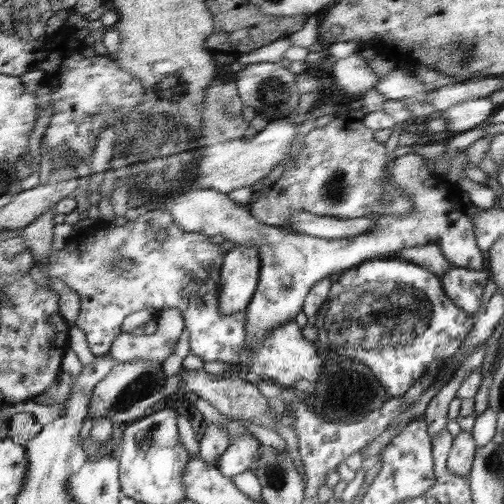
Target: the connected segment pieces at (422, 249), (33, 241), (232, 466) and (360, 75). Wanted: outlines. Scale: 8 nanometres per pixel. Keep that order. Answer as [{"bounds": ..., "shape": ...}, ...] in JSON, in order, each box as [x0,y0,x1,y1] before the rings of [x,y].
[{"bounds":[396,245,452,277],"shape":[[[426,245],[416,246],[412,248],[406,248],[396,252],[398,260],[406,260],[406,262],[412,262],[420,268],[426,268],[432,274],[436,274],[438,277],[444,275],[452,264],[444,258],[439,246]]]},{"bounds":[21,207,56,265],"shape":[[[53,207],[34,222],[25,226],[21,234],[21,237],[26,239],[31,255],[34,256],[33,261],[41,262],[41,265],[46,263],[46,259],[51,254],[54,228],[56,227],[53,221],[55,214]]]},{"bounds":[217,432,260,479],"shape":[[[250,432],[243,434],[238,440],[235,440],[224,451],[224,454],[219,456],[217,467],[220,472],[231,479],[237,474],[242,474],[249,470],[249,466],[255,459],[255,454],[260,441],[256,439]]]},{"bounds":[330,56,379,99],"shape":[[[360,56],[336,60],[330,78],[344,87],[346,92],[351,93],[353,99],[370,89],[376,88],[379,84],[378,74]]]}]

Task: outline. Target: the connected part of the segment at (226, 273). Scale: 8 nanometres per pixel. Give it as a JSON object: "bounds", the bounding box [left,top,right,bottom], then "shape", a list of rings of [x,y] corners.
{"bounds":[220,246,260,317],"shape":[[[235,246],[224,254],[222,270],[223,294],[220,313],[224,317],[236,315],[251,305],[260,282],[259,248]]]}

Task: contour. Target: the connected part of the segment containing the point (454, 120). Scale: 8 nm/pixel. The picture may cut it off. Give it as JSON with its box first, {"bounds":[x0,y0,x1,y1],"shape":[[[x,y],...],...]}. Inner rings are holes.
{"bounds":[430,97,498,133],"shape":[[[490,97],[473,98],[458,102],[446,110],[434,111],[430,118],[443,118],[449,122],[448,130],[461,133],[487,122],[498,108],[492,104]]]}

